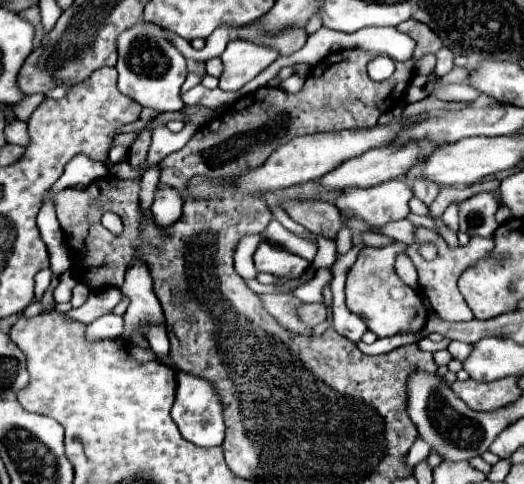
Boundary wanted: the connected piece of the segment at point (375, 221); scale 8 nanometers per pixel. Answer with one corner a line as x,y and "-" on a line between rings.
392,179
392,181
380,183
378,187
348,187
334,201
334,205
344,213
344,217
350,217
348,227
352,227
352,231
354,231
354,237
352,237
354,245
362,245
360,233
370,231
370,227
380,227
380,225
386,225
390,221
404,219
410,213
408,201
412,197
414,197
414,191
404,179

